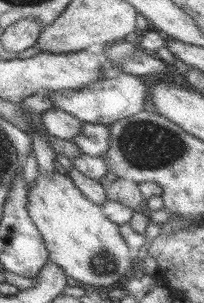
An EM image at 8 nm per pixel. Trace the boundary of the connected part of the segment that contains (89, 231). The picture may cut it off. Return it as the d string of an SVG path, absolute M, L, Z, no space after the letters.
M59 172L42 174L27 195L27 211L37 227L53 265L62 268L68 277L94 287L119 287L133 269L134 252L122 239L119 225L105 216L101 205L90 201L74 185L69 175Z

